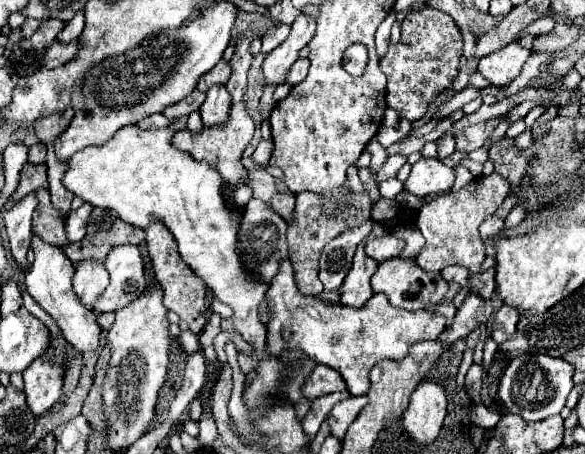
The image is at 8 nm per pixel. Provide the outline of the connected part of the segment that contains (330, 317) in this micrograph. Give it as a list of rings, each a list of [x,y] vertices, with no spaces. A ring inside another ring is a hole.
[[[286,261],[280,263],[278,275],[272,279],[266,297],[272,303],[272,319],[268,321],[266,335],[266,355],[278,357],[286,347],[302,349],[310,359],[336,369],[346,385],[350,395],[366,395],[370,389],[370,369],[380,359],[404,359],[408,349],[416,341],[436,339],[446,329],[446,317],[434,311],[418,309],[406,311],[390,305],[384,293],[376,293],[368,307],[356,311],[344,305],[332,307],[330,303],[320,301],[318,297],[304,297],[296,289],[292,265]],[[288,329],[288,337],[286,337]]]

